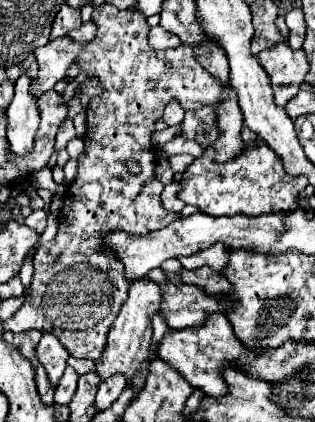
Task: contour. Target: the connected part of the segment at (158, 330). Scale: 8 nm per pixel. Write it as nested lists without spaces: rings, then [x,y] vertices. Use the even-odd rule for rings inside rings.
[[[160,311],[156,312],[152,317],[153,335],[151,343],[151,351],[149,353],[149,360],[156,358],[156,350],[159,346],[159,341],[163,338],[163,335],[169,330],[167,327],[165,318],[161,315]]]

